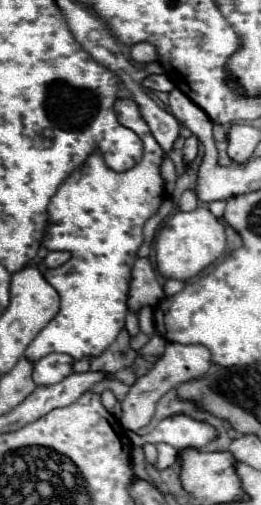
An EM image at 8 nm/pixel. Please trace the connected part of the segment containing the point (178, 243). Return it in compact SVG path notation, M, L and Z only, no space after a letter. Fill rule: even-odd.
M199 205L197 209L189 213L175 213L167 219L167 223L159 229L157 235L157 269L167 279L191 279L199 271L203 271L207 265L211 265L215 259L219 259L225 251L225 225L221 219L217 219L209 207Z

